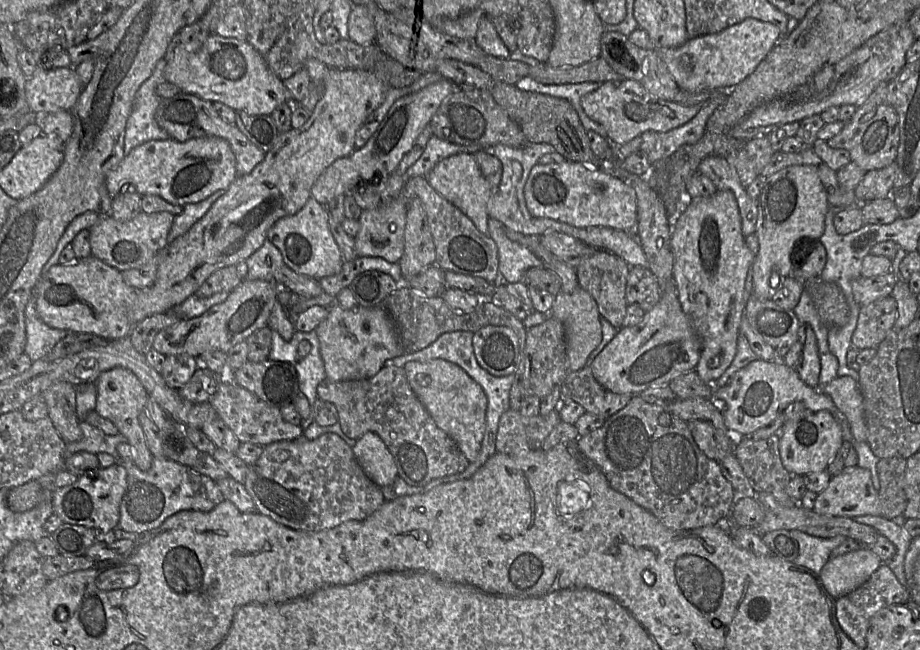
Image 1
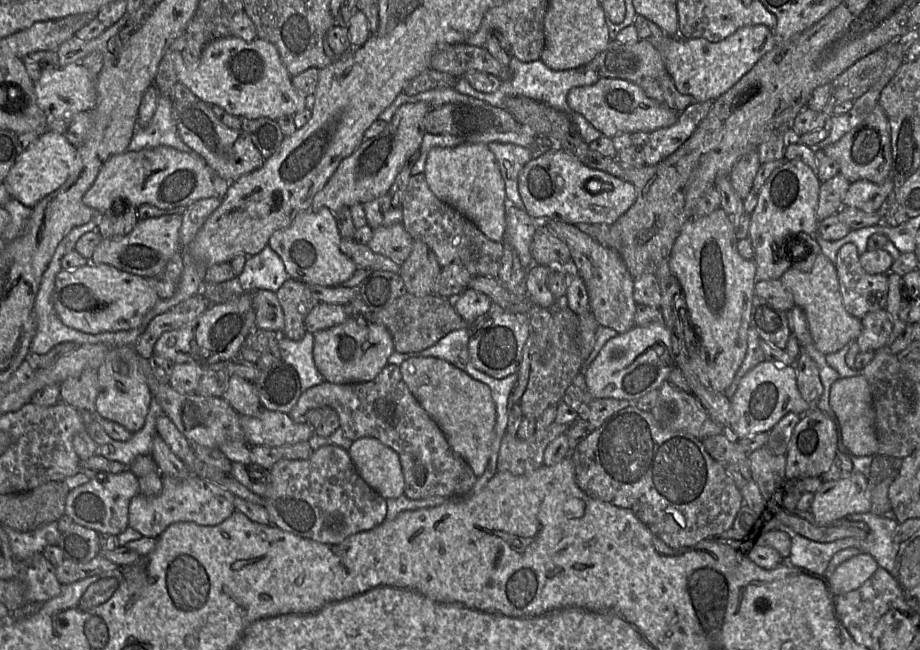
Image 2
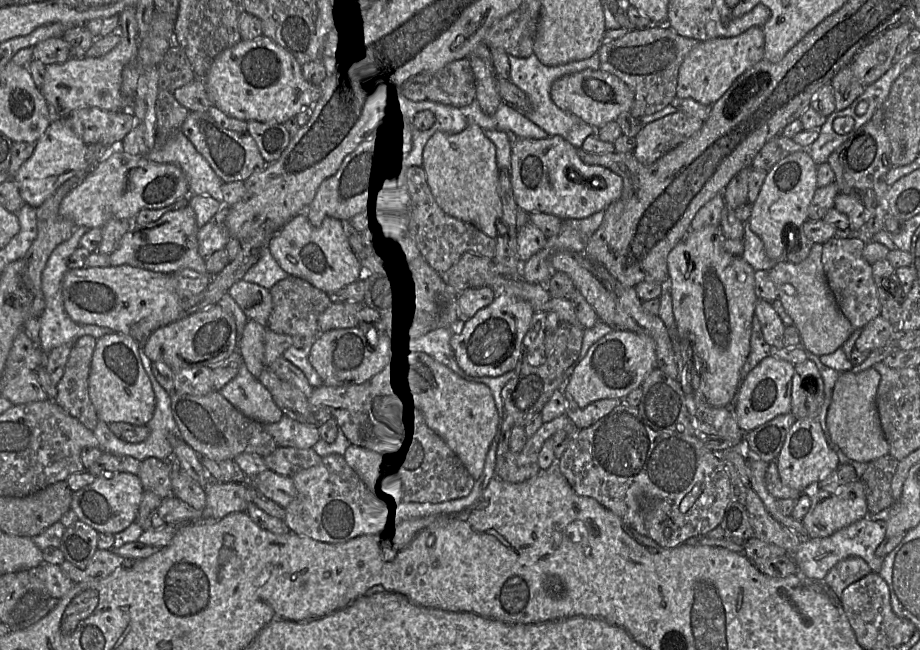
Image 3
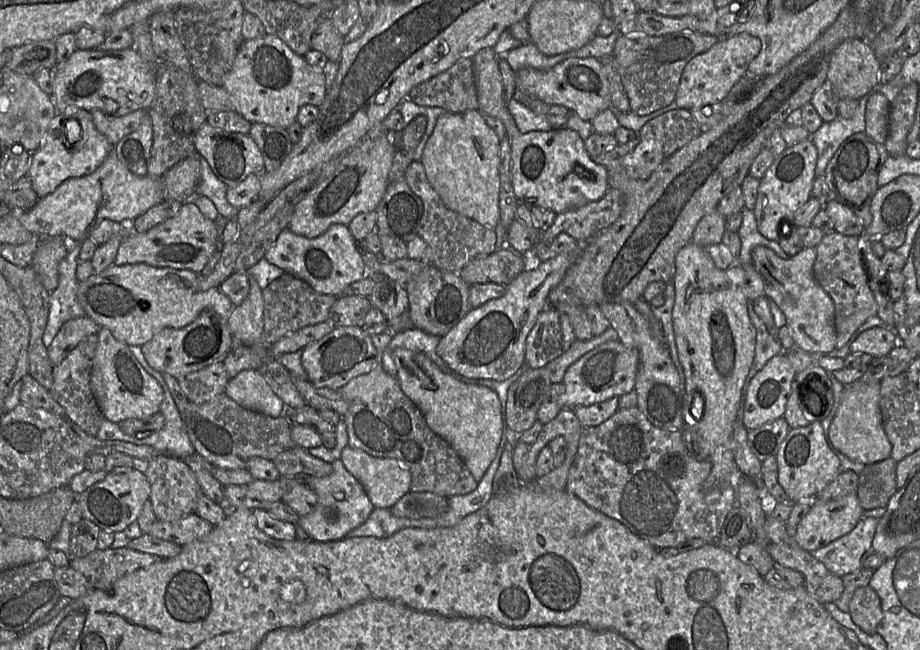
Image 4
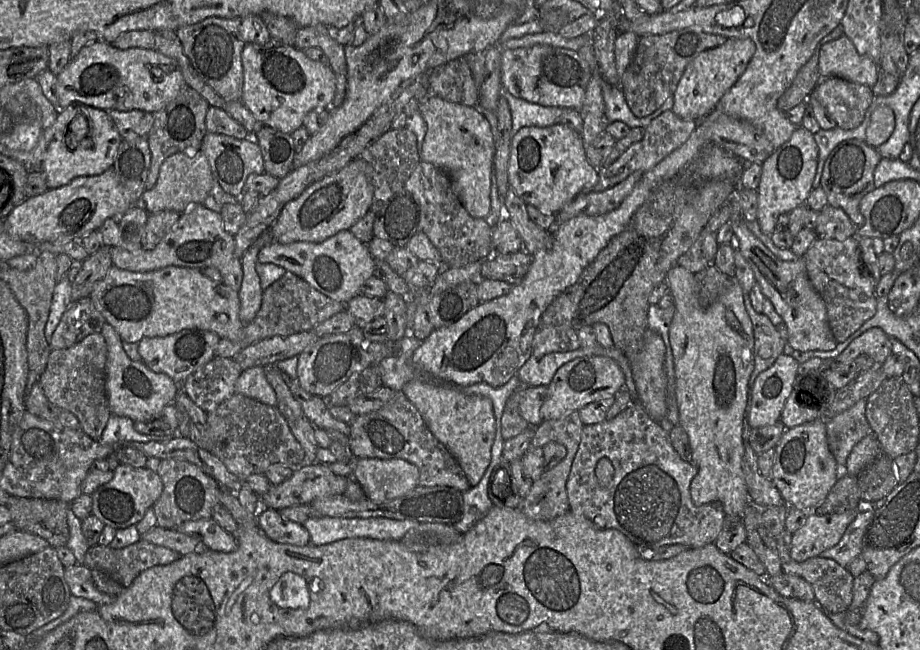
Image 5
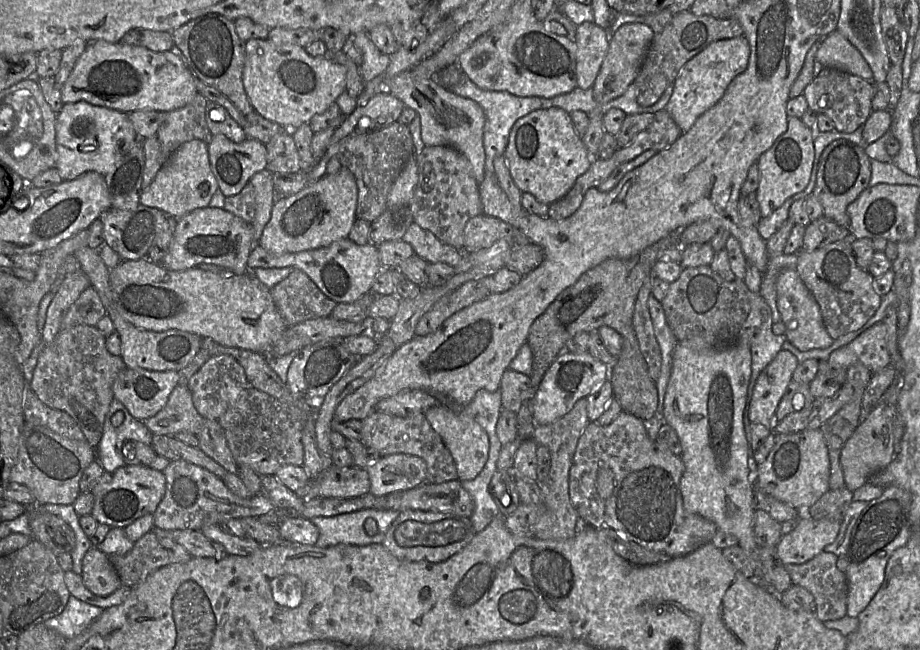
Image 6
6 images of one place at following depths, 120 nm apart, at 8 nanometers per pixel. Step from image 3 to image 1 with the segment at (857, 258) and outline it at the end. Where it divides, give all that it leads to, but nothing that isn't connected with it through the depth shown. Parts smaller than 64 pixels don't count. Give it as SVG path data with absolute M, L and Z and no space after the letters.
M893 271L875 277L860 276L851 284L854 300L865 306L890 296L897 281L898 277Z

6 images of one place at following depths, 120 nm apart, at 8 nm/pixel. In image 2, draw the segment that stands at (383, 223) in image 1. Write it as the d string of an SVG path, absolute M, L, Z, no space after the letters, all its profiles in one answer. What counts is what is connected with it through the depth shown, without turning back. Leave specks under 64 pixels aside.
M402 223L380 226L373 230L372 239L367 246L375 253L381 254L401 265L410 256L414 239Z

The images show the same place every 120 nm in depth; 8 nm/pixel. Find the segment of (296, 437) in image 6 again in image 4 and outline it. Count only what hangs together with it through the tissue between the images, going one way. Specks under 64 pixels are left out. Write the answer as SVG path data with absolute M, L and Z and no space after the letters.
M225 393L203 404L190 402L182 420L196 453L222 469L245 469L252 457L273 460L280 453L296 446L291 437L292 422L285 413L273 418L248 410Z

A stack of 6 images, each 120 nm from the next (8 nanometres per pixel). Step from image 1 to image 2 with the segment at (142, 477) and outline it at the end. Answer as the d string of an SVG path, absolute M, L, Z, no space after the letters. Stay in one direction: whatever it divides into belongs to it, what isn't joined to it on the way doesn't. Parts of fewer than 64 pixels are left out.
M189 475L185 479L162 476L162 490L156 496L142 493L134 496L128 509L128 526L144 537L157 538L171 524L194 522L199 525L213 526L230 517L235 509L235 495L216 484Z

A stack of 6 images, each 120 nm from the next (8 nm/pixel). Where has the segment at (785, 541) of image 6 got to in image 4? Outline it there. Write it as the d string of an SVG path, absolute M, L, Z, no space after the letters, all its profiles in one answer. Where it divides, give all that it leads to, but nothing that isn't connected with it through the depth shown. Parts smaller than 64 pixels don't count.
M856 493L830 500L813 498L810 510L795 528L800 548L812 552L846 535L863 517Z

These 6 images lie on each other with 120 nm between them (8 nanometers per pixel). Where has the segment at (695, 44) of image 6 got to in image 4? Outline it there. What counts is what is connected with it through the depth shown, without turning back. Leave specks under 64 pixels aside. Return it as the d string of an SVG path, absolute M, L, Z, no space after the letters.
M690 30L662 36L620 35L614 45L611 62L620 75L631 111L645 116L672 104L687 63L719 40L716 36Z

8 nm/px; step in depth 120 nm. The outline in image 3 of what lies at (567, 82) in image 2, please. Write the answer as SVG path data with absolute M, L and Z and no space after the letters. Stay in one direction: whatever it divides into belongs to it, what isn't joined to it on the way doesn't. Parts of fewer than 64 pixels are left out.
M598 52L589 58L557 66L546 66L542 64L534 53L527 58L508 55L508 60L510 64L509 80L525 92L529 99L530 109L524 112L529 120L542 128L549 136L561 136L577 149L581 148L585 139L595 134L596 129L580 117L560 109L551 99L550 90L553 82L565 75L587 69L600 69Z

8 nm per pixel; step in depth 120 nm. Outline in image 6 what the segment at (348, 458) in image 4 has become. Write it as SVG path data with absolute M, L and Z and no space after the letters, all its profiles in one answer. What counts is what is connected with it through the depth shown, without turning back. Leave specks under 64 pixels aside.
M408 454L381 457L366 468L370 480L370 494L384 496L409 490L426 482L425 461Z

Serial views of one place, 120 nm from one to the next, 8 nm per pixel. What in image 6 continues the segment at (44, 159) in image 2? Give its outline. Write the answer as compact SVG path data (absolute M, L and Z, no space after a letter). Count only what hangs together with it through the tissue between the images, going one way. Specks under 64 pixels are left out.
M85 101L66 103L56 117L54 167L63 181L74 180L86 172L105 176L140 141L127 113Z

